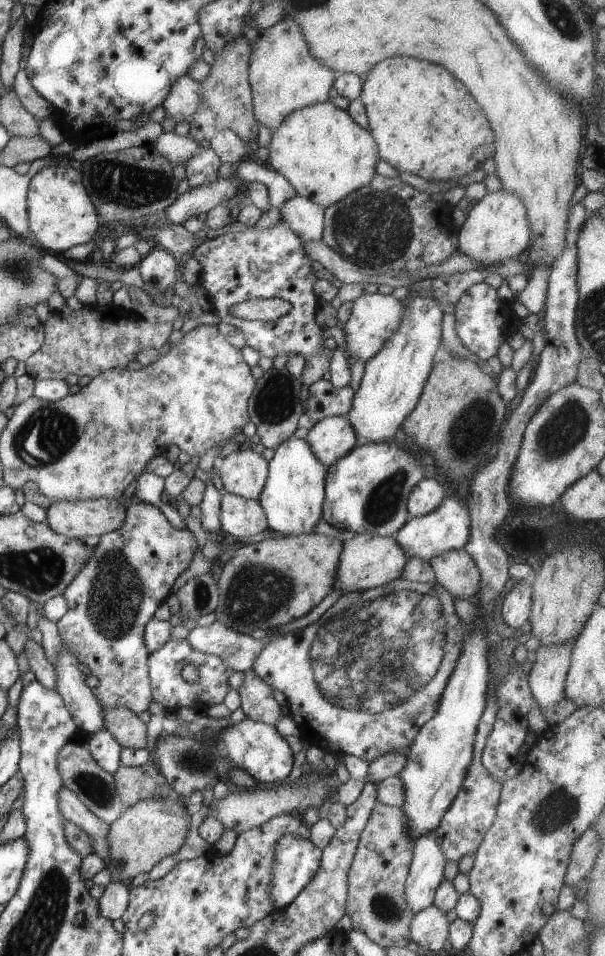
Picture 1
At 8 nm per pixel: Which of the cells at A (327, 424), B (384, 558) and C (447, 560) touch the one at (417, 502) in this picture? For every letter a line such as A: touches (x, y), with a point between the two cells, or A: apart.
A: apart
B: apart
C: apart

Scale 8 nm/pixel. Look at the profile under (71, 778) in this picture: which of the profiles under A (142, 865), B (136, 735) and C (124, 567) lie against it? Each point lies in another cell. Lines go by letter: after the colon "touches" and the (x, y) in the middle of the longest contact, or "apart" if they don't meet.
A: touches (117, 816)
B: apart
C: apart

